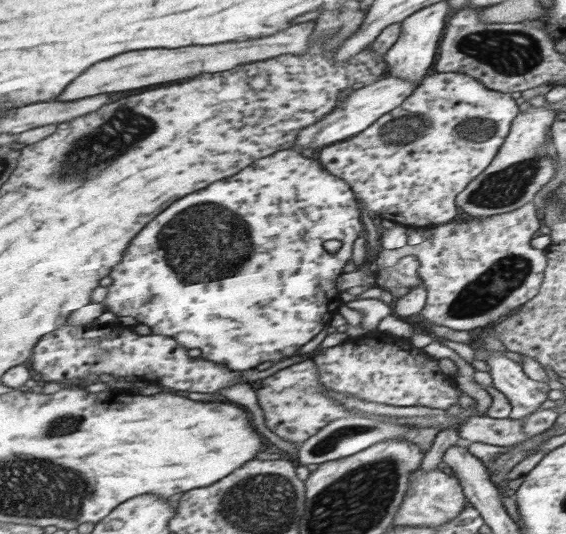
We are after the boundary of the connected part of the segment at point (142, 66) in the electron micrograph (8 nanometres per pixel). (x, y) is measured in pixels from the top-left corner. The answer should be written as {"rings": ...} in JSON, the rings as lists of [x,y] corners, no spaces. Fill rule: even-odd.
{"rings":[[[301,23],[293,25],[289,29],[285,29],[281,35],[271,35],[265,39],[251,39],[251,41],[243,41],[243,43],[221,43],[221,45],[205,45],[205,47],[183,47],[183,49],[149,49],[149,51],[133,51],[129,55],[121,55],[117,59],[109,59],[97,67],[93,67],[93,71],[85,71],[85,75],[81,79],[77,79],[73,83],[73,87],[69,87],[69,91],[65,91],[65,95],[61,95],[61,101],[77,101],[96,95],[107,93],[119,93],[119,91],[131,91],[131,89],[143,89],[143,87],[151,87],[151,85],[163,85],[163,83],[171,83],[171,81],[181,81],[181,79],[189,79],[189,77],[197,77],[203,73],[219,73],[219,71],[229,71],[235,69],[239,65],[245,63],[257,63],[257,61],[267,61],[271,57],[279,57],[279,55],[301,55],[307,51],[309,47],[309,37],[314,38],[315,33],[313,23]]]}

